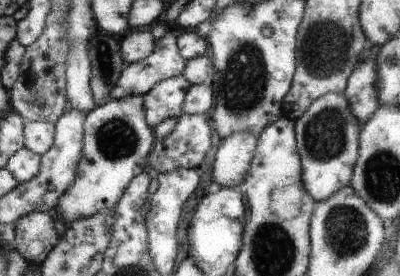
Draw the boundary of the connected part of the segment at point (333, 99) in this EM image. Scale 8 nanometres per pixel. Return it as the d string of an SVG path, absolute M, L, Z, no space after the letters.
M340 93L325 94L314 102L301 118L294 122L294 131L297 133L298 151L301 153L303 164L304 191L311 195L316 203L323 203L338 193L342 187L349 186L353 181L354 165L359 155L360 125L350 110L350 102Z

